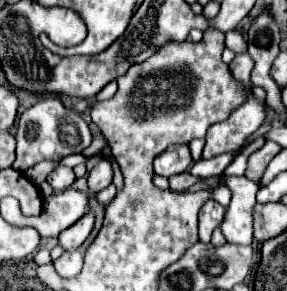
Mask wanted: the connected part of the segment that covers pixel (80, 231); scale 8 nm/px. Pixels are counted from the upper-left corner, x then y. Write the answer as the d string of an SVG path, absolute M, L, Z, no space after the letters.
M86 213L80 221L76 221L72 227L68 227L66 231L62 231L58 235L58 245L64 249L64 251L74 251L78 249L90 235L94 227L94 215L92 213Z

